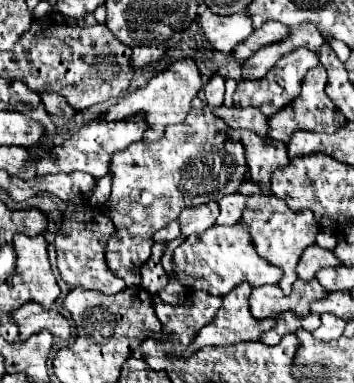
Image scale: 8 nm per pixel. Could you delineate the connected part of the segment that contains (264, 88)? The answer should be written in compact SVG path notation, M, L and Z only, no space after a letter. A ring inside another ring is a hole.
M295 49L295 51L287 53L285 57L281 57L281 61L277 61L277 65L263 79L257 79L257 81L241 79L241 83L237 85L237 89L233 93L233 105L235 107L257 107L257 109L261 109L261 113L265 113L269 117L269 115L281 111L285 105L289 105L301 93L301 81L305 77L305 73L317 65L319 65L317 53L307 51L307 49ZM297 53L303 53L303 57Z

